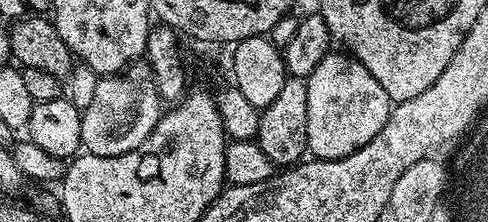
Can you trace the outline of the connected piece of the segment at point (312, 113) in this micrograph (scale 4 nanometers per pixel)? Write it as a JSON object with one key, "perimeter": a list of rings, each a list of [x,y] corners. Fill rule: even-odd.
{"perimeter":[[[330,51],[306,78],[306,135],[308,153],[321,161],[342,159],[370,143],[392,114],[394,103],[362,63],[347,52]]]}

